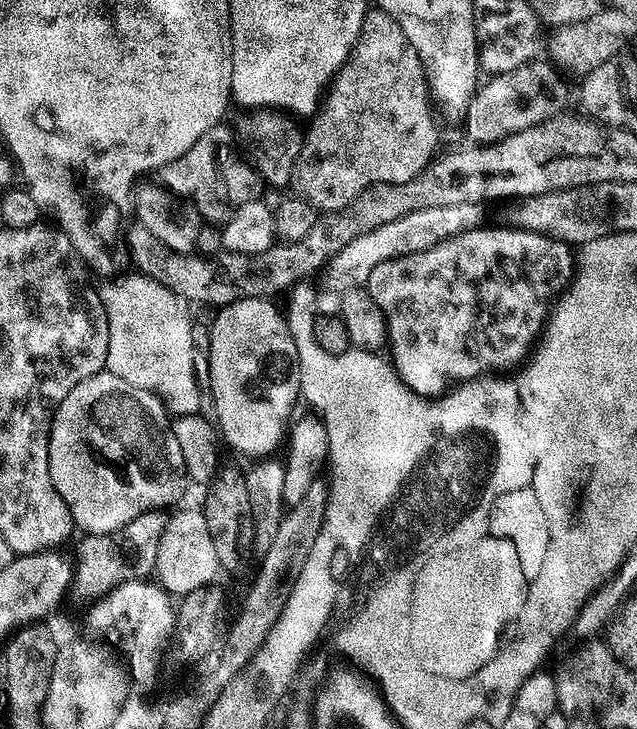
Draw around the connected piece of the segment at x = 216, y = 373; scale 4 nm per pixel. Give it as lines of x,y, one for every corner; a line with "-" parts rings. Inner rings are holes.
246,298
223,305
212,320
212,333
208,336
208,384
216,399
215,423
222,433
223,443
225,440
244,456
258,456
254,458
271,457
268,455
285,443
293,419
292,407
301,399
296,343
288,329
285,313
272,304
275,303
271,299

